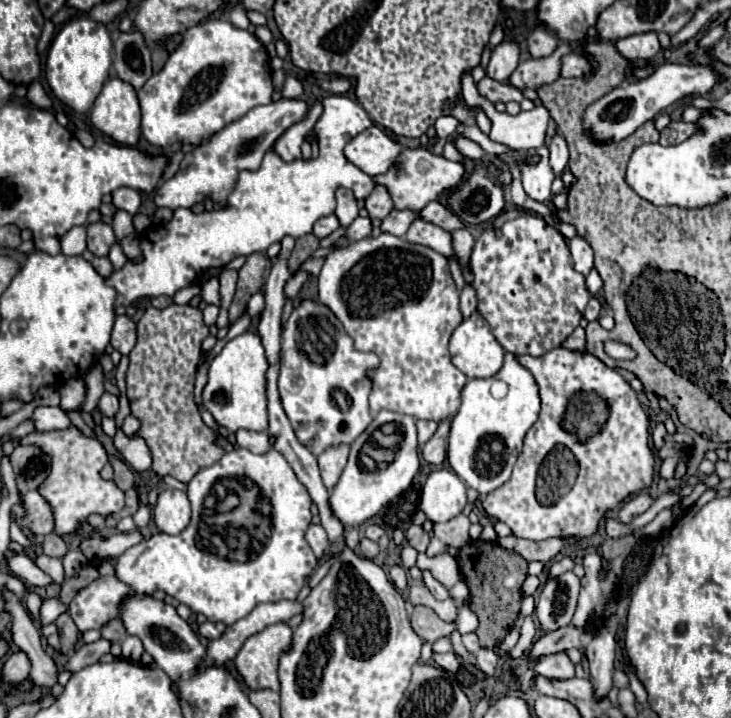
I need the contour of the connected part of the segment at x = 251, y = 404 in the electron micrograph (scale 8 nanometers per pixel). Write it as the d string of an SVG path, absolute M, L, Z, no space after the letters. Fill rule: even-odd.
M242 333L228 341L224 349L208 363L208 381L202 391L202 405L212 413L218 425L226 427L230 433L238 429L248 431L266 431L268 413L266 413L266 369L268 361L264 347L256 333Z

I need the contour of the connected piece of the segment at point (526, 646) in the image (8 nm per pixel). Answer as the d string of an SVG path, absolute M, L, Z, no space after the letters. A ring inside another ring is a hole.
M532 616L524 617L519 641L510 652L511 658L517 658L523 652L529 651L534 643L535 632L536 630L532 620Z

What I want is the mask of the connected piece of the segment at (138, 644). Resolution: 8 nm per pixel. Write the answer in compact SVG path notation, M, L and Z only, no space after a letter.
M128 635L124 641L122 641L122 659L126 661L134 661L134 663L140 663L140 655L142 655L142 641L134 635Z

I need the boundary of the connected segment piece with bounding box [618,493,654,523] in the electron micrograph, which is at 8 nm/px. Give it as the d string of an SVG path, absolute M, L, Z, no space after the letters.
M640 493L638 497L634 497L634 499L630 499L628 503L624 503L624 507L622 507L620 513L618 513L618 519L620 519L622 523L630 523L634 515L644 513L652 503L654 503L654 499L652 499L650 495Z

